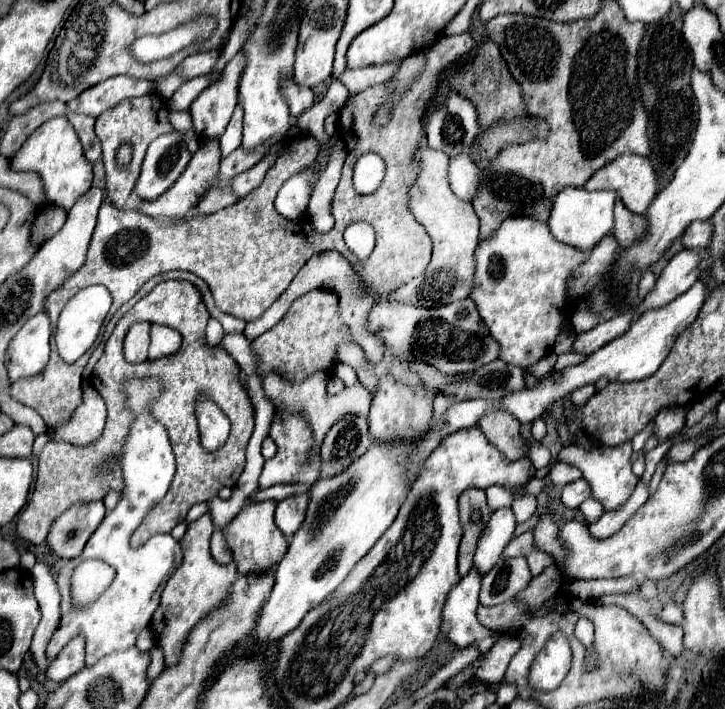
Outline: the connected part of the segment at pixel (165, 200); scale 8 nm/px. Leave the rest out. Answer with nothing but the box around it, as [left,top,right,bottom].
[140,138,220,222]

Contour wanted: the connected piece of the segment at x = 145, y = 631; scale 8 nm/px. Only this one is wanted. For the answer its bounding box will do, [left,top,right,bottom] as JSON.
[136,626,154,652]

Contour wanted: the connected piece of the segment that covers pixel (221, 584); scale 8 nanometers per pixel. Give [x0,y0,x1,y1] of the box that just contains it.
[152,514,238,666]

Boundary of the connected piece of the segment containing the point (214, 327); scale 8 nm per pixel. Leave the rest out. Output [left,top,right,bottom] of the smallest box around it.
[206,318,224,346]

